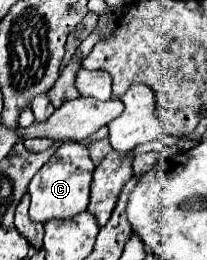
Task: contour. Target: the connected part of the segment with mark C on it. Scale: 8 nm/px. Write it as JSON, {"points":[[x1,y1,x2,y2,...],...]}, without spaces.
{"points":[[63,141,49,159,49,163,45,163,29,183,29,193,31,193,29,217,33,221,45,223,55,217,73,217,85,211,89,205,89,187,93,171,95,165,89,157,87,145,77,141]]}

